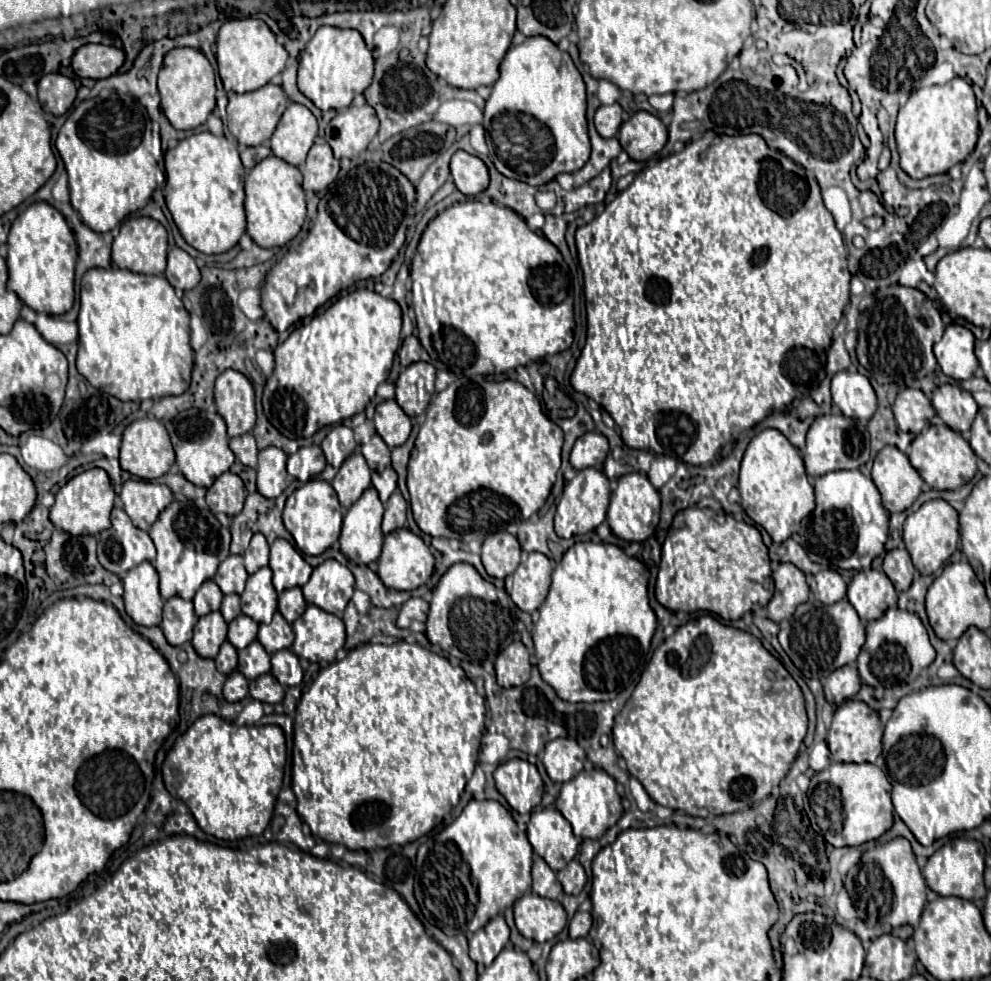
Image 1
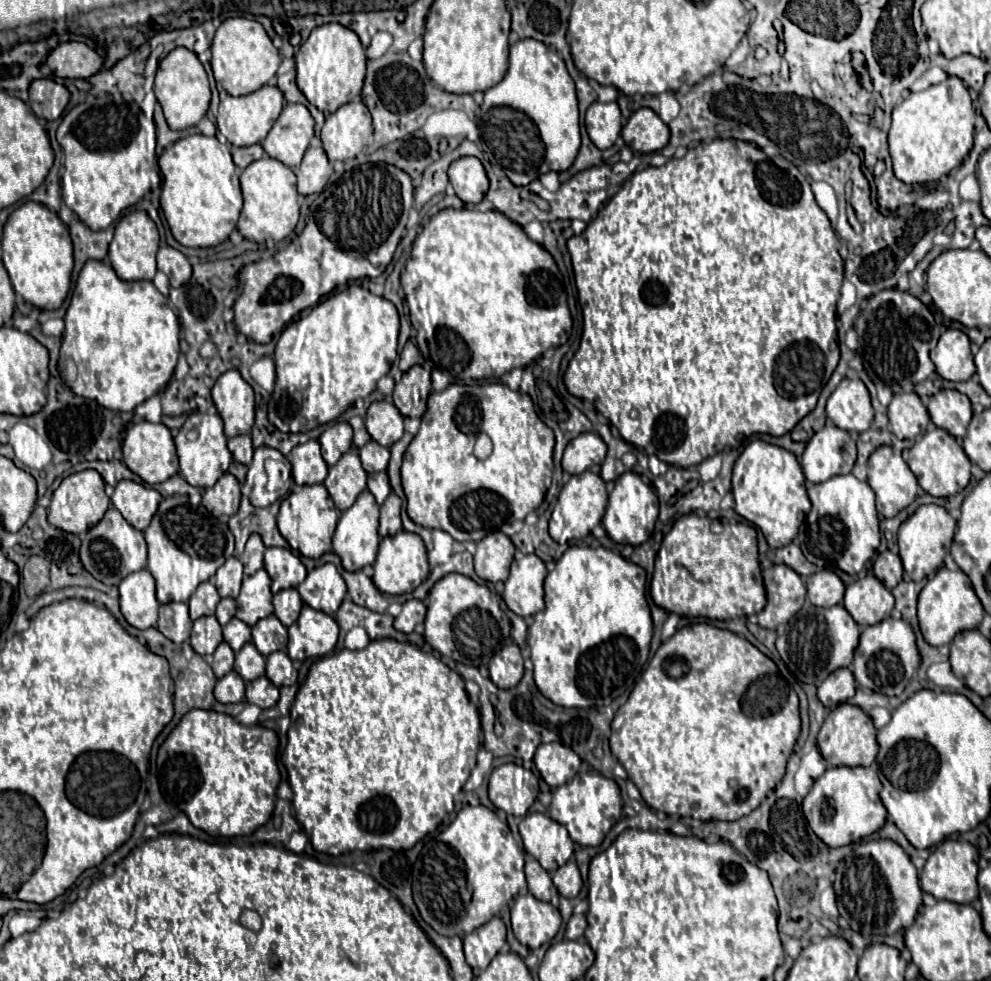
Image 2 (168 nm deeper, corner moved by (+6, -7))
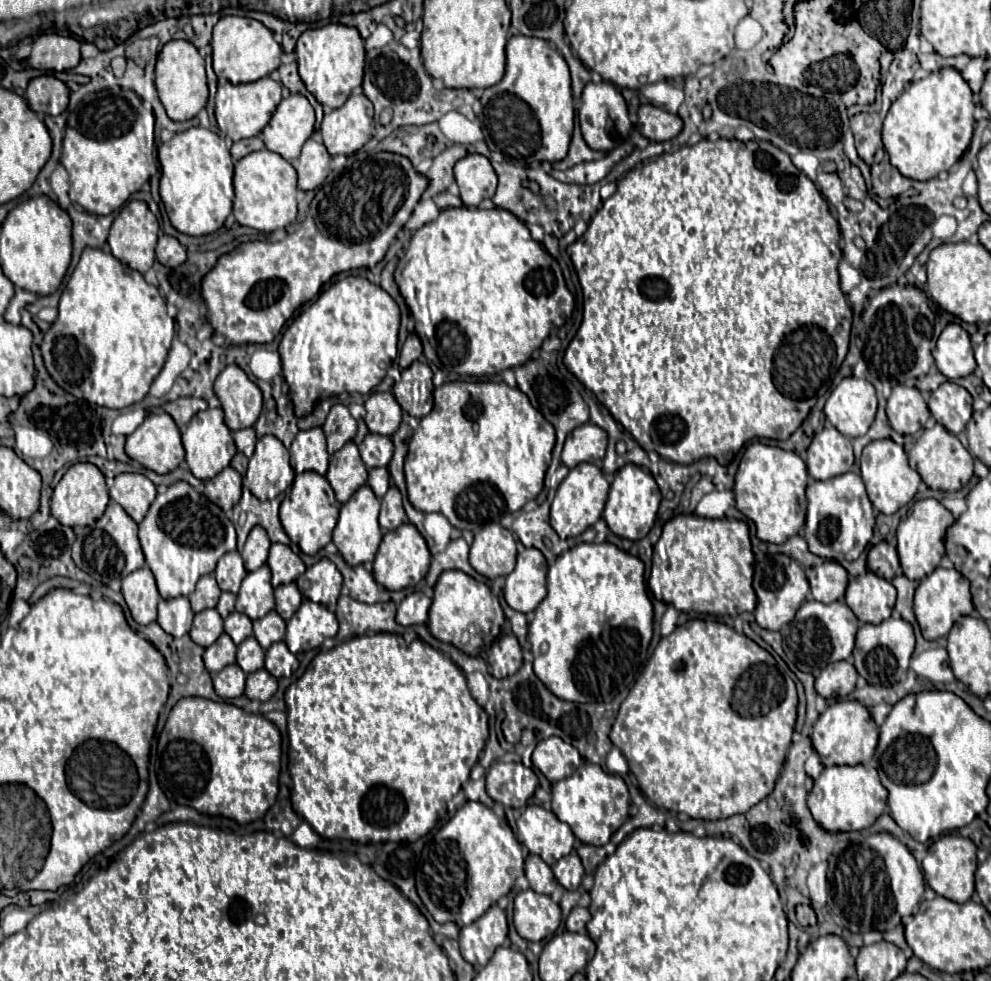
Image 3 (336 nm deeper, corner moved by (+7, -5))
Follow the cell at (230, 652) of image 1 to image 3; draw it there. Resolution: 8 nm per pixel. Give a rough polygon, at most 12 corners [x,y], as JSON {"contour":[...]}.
{"contour":[[223,633],[203,653],[211,675],[235,663],[237,647]]}

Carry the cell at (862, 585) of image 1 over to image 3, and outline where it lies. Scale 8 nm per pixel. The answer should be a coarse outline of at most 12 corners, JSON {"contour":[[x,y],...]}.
{"contour":[[867,571],[851,577],[845,603],[861,623],[891,617],[897,591]]}

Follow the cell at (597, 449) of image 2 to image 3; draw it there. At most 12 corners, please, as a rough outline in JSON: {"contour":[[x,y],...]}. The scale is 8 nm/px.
{"contour":[[583,423],[567,435],[561,461],[569,469],[605,457],[607,433]]}

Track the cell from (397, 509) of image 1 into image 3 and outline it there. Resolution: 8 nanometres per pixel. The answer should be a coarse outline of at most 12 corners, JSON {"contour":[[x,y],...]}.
{"contour":[[395,485],[381,499],[379,525],[393,531],[405,521],[401,493]]}

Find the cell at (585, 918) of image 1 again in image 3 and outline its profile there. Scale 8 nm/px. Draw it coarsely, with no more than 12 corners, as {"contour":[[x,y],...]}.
{"contour":[[573,907],[565,925],[569,931],[587,933],[591,915],[585,907]]}

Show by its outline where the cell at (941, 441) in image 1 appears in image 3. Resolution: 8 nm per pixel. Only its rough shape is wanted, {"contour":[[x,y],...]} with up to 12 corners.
{"contour":[[943,425],[902,435],[911,467],[939,491],[959,491],[973,457]]}

